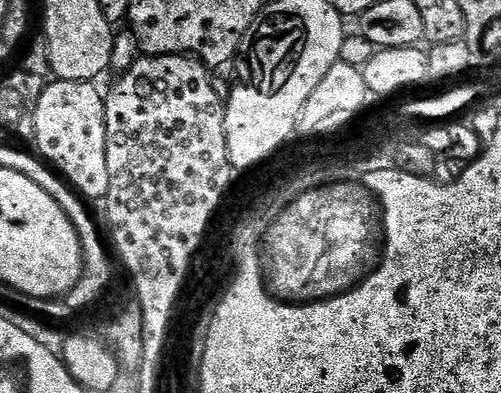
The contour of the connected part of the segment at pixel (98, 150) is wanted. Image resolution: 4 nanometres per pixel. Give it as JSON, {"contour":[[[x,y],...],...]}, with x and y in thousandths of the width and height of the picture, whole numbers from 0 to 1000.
{"contour":[[[98,206],[68,285],[70,379],[126,445],[154,494],[176,509],[214,506],[220,478],[220,438],[212,427],[210,242],[204,229],[200,239],[192,216],[190,206]]]}

